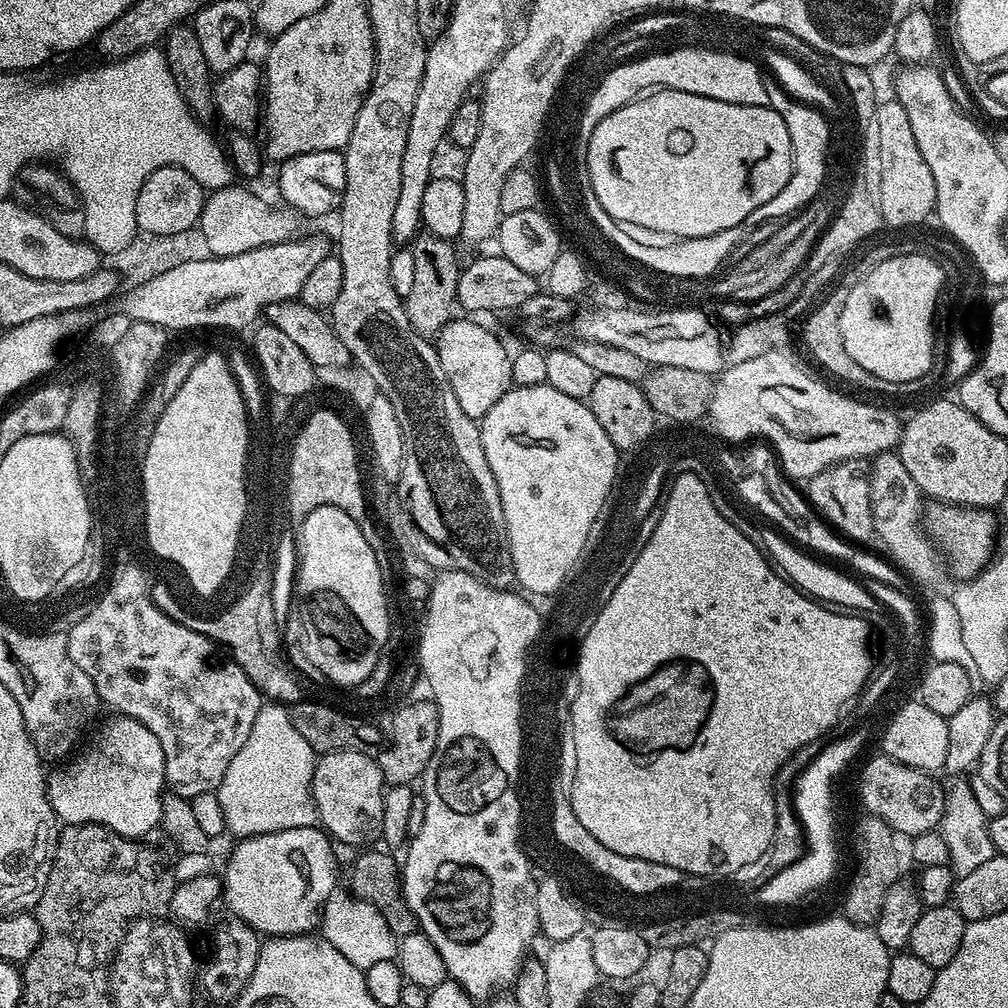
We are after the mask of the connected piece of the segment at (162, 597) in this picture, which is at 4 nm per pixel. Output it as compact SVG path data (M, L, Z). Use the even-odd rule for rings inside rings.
M158 582L152 588L152 601L170 618L184 624L190 630L201 632L217 645L225 644L229 648L230 658L254 682L261 697L265 701L291 706L302 698L300 692L301 677L294 671L285 655L282 643L282 626L271 619L269 594L265 589L248 586L243 594L233 604L227 605L217 616L191 616L182 605L176 601L176 596L164 585Z

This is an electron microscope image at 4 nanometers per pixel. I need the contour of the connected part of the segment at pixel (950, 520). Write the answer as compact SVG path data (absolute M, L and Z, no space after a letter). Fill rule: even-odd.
M932 502L926 508L926 532L938 545L950 572L965 582L979 575L996 550L998 516L987 508L962 508L959 504Z

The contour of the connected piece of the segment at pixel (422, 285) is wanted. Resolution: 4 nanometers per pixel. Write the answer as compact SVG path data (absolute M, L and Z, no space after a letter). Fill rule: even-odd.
M424 230L411 241L410 249L414 256L414 282L408 296L403 297L406 318L410 318L410 326L420 336L435 338L453 319L452 308L457 307L458 278L460 277L461 261L456 261L453 241L443 240L433 232Z

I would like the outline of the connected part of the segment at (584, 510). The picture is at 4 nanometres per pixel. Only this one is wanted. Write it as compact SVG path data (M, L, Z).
M548 383L529 388L515 386L509 388L506 395L498 398L498 402L494 402L494 406L490 406L490 410L479 421L479 426L482 450L486 450L486 462L490 462L490 470L494 470L494 482L498 482L498 494L502 498L510 558L516 571L516 584L519 587L524 587L525 593L533 592L536 596L551 597L550 589L556 588L556 584L560 584L560 576L567 574L568 564L572 564L572 560L576 560L576 552L580 552L580 544L584 544L584 532L588 532L588 528L592 524L592 516L596 516L596 508L600 508L600 500L610 500L613 495L612 483L616 480L618 449L612 445L610 438L606 438L606 430L602 430L598 418L594 418L591 408L585 401L566 398L566 394L554 390Z

